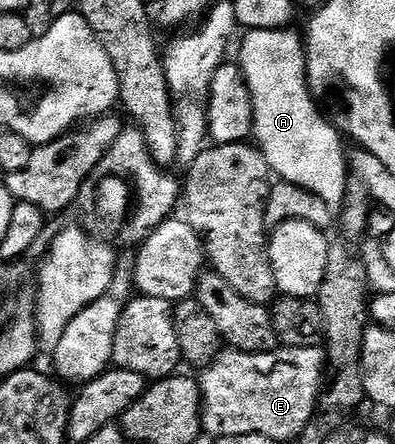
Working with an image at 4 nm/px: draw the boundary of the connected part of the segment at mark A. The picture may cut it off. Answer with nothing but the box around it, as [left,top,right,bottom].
[239,29,351,213]

